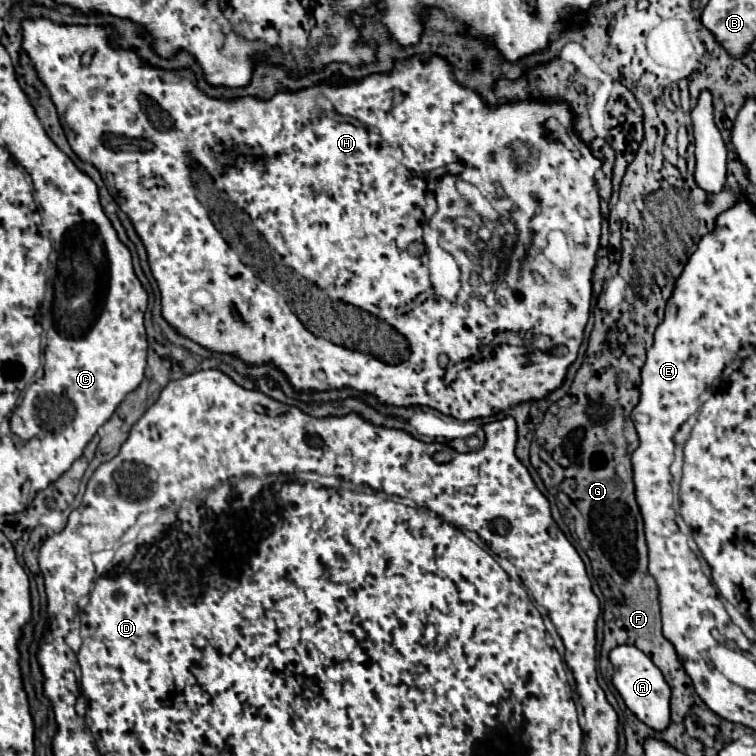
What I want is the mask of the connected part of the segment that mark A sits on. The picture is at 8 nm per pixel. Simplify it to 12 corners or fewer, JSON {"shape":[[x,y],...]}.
{"shape":[[634,645],[610,651],[612,685],[648,727],[670,723],[670,687]]}

